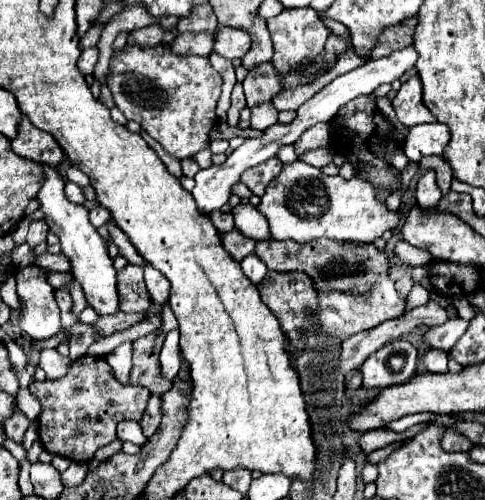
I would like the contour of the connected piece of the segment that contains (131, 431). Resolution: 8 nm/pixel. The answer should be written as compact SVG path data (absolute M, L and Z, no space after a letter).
M122 422L122 424L118 424L118 440L122 440L122 442L128 440L128 442L134 442L134 444L140 444L140 446L144 446L144 442L146 442L138 422Z

